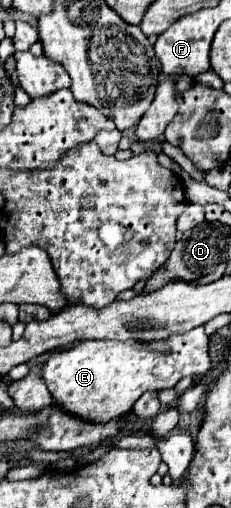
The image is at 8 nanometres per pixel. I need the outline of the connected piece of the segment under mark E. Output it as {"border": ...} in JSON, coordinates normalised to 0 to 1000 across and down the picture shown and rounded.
{"border":[[[840,646],[727,673],[511,673],[364,669],[329,681],[234,693],[173,728],[234,791],[294,815],[372,831],[459,835],[545,819],[623,772],[753,764],[797,740],[883,740],[909,728],[900,661],[883,646]]]}

